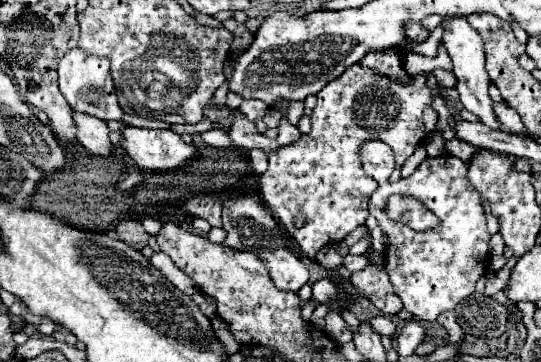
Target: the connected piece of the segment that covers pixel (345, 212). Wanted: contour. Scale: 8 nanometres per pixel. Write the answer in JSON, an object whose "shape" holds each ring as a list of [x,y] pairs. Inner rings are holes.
{"shape":[[[352,66],[348,72],[332,80],[332,84],[326,84],[318,92],[318,104],[312,112],[312,132],[308,136],[302,136],[296,144],[282,146],[278,152],[268,156],[270,164],[268,170],[260,176],[260,192],[262,200],[266,206],[274,212],[274,216],[286,226],[290,236],[296,240],[298,250],[304,258],[314,260],[316,252],[340,242],[356,230],[358,226],[364,226],[364,220],[368,218],[368,200],[372,192],[378,188],[378,182],[368,176],[362,170],[358,152],[362,148],[362,142],[368,140],[382,140],[386,142],[394,156],[398,158],[398,168],[392,172],[390,180],[400,178],[400,168],[408,156],[414,154],[414,150],[436,132],[436,122],[438,122],[438,112],[432,108],[432,96],[442,96],[444,86],[428,86],[428,74],[418,74],[412,76],[412,82],[396,82],[388,80],[388,76],[382,76],[370,68],[364,66]],[[296,212],[302,212],[308,216],[308,222],[304,228],[294,228],[292,216]]]}

